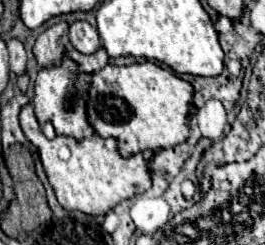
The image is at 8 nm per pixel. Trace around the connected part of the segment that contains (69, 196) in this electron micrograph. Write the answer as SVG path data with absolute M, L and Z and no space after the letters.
M31 103L21 107L19 125L21 125L25 137L35 147L39 147L39 157L47 171L49 183L51 183L59 203L67 211L81 211L87 215L105 215L119 201L131 199L133 195L139 195L141 191L147 191L151 187L149 163L145 161L145 157L141 153L133 155L129 159L121 157L117 151L117 139L113 139L113 137L103 139L101 135L93 133L93 135L87 135L81 143L77 143L73 137L55 137L53 141L49 141L49 139L45 139L39 123L35 119Z

